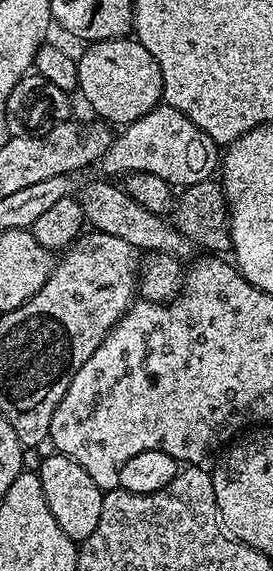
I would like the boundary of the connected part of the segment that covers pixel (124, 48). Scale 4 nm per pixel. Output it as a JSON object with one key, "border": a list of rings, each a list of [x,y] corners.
{"border":[[[137,39],[95,40],[87,43],[77,57],[78,87],[86,104],[99,121],[111,126],[125,126],[144,118],[162,100],[162,75],[156,58],[144,50]]]}

